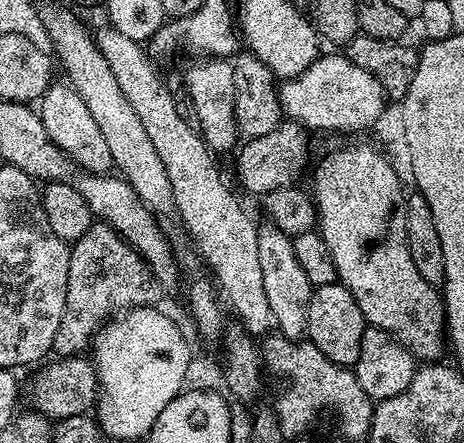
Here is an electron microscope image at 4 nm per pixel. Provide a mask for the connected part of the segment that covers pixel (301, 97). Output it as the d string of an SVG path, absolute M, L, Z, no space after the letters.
M321 54L318 59L296 79L286 79L279 84L280 110L285 116L291 111L377 111L385 114L386 96L378 77L354 65L347 54Z

